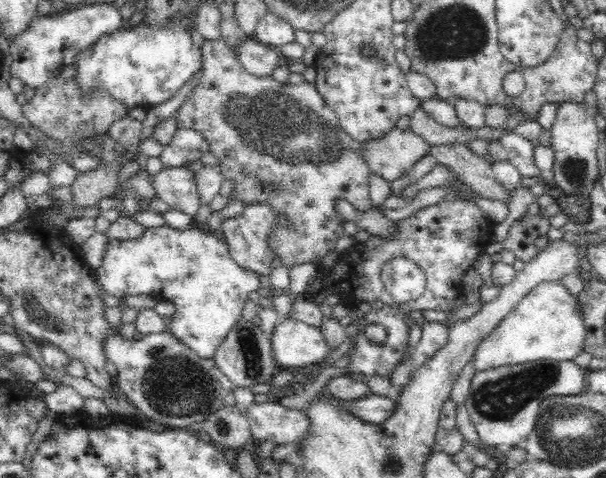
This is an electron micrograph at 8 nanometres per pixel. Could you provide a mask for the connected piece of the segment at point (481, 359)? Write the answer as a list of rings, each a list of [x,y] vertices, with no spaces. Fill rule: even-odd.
[[[561,281],[541,283],[477,345],[472,358],[473,371],[487,372],[541,360],[571,361],[584,350],[585,332],[577,298],[563,288]]]

